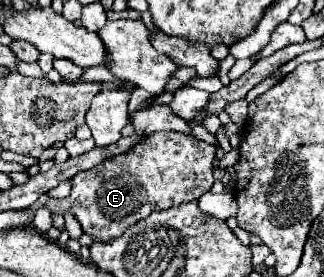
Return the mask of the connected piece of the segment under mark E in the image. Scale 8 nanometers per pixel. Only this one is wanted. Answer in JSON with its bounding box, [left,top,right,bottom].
[28,131,216,241]

